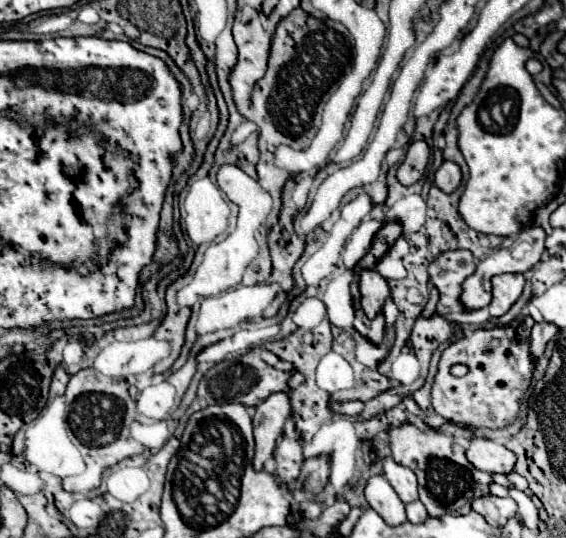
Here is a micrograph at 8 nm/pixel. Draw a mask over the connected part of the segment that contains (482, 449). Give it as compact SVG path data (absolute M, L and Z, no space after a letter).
M477 437L471 441L467 449L467 459L479 469L487 473L503 473L509 475L513 473L517 457L503 445L493 443L491 439Z

